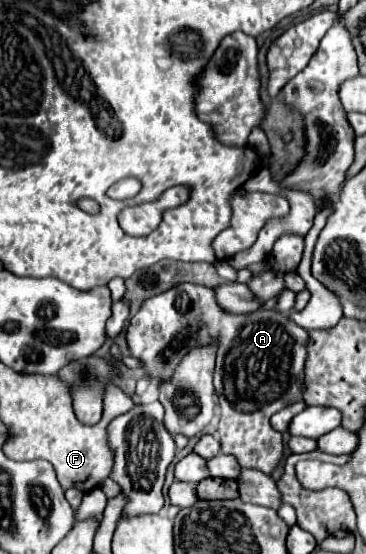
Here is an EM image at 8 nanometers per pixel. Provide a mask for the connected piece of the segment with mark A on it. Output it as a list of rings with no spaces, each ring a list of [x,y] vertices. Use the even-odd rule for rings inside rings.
[[[178,285],[142,305],[140,313],[130,319],[126,341],[130,355],[142,363],[144,373],[156,383],[170,381],[188,351],[218,341],[214,389],[222,409],[218,425],[222,453],[234,455],[242,467],[258,469],[266,475],[274,473],[282,461],[284,443],[282,433],[272,429],[270,417],[286,405],[302,401],[306,391],[306,329],[298,327],[288,315],[276,309],[230,315],[218,305],[214,289]]]

